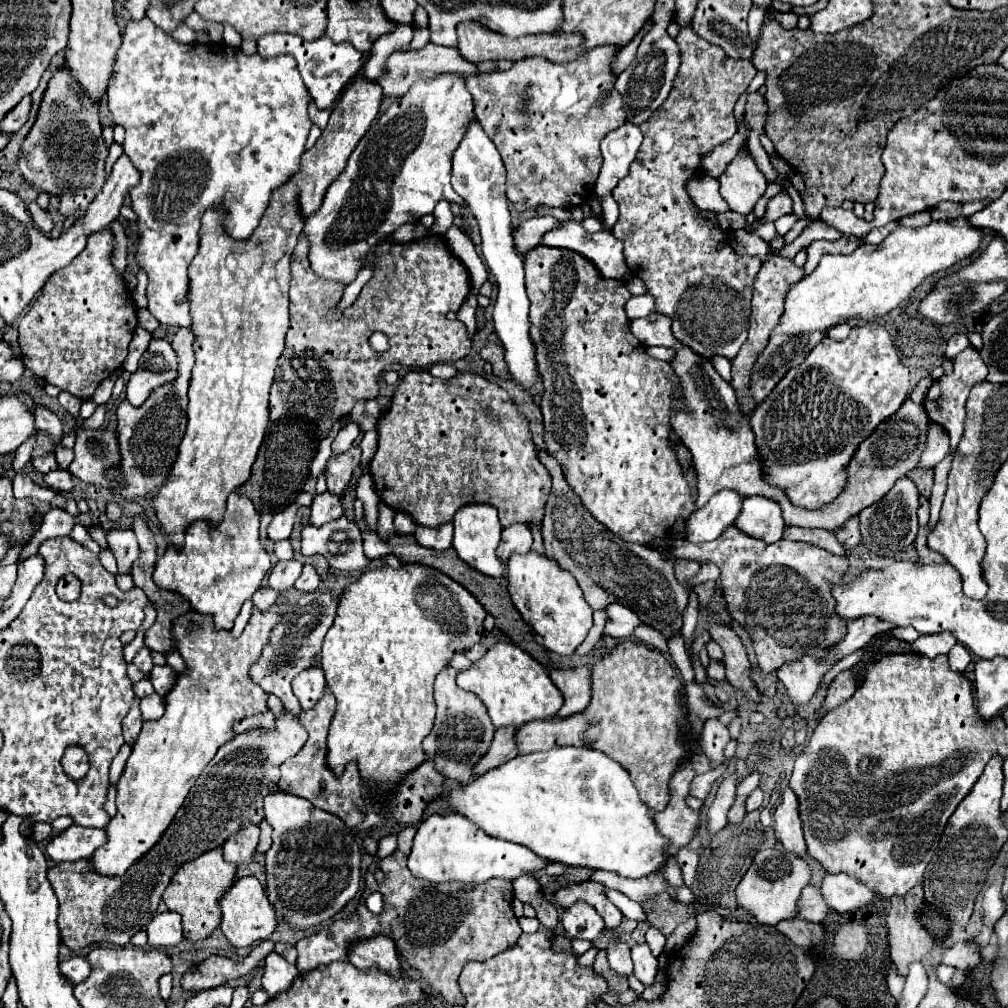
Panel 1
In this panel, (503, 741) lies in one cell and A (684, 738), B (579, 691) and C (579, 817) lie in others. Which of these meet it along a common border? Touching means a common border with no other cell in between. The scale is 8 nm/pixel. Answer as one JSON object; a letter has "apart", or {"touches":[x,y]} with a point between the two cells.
{"A":{"touches":[515,741]},"B":"apart","C":{"touches":[499,765]}}

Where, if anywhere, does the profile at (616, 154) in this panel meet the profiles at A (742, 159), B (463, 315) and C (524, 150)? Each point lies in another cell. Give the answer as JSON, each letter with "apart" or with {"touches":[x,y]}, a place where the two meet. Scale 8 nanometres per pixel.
{"A":"apart","B":"apart","C":{"touches":[601,155]}}

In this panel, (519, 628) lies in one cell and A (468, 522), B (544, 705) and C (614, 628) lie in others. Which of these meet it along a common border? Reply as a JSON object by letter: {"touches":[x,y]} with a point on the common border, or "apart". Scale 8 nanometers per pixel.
{"A":{"touches":[476,569]},"B":{"touches":[525,651]},"C":"apart"}

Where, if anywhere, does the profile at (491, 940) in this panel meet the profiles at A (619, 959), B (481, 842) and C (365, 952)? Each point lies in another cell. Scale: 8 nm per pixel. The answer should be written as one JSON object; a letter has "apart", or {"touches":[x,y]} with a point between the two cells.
{"A":"apart","B":{"touches":[444,882]},"C":{"touches":[370,937]}}

